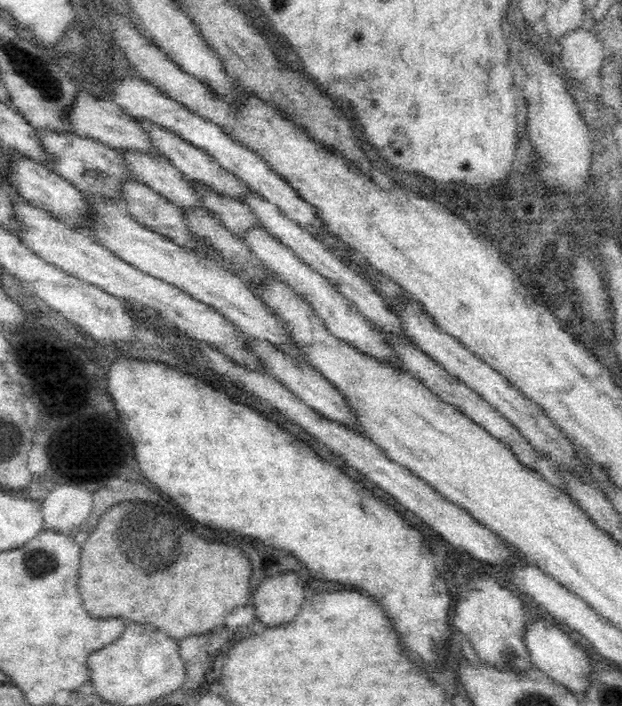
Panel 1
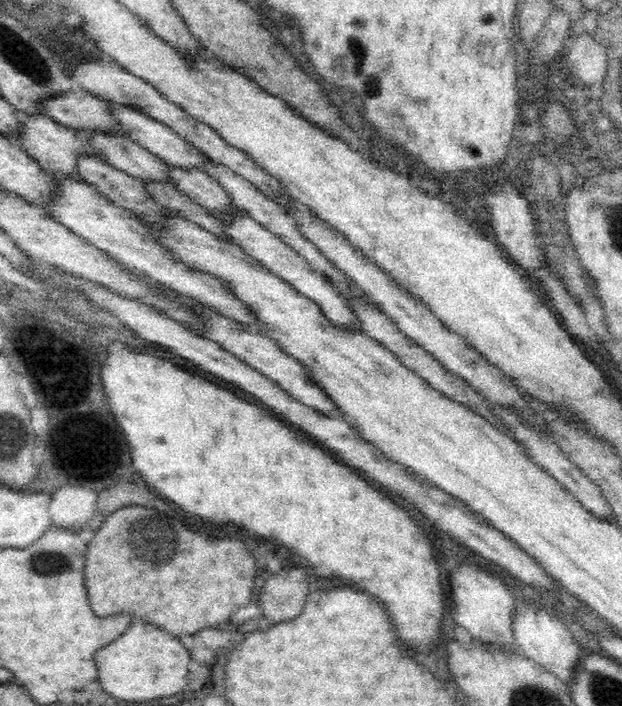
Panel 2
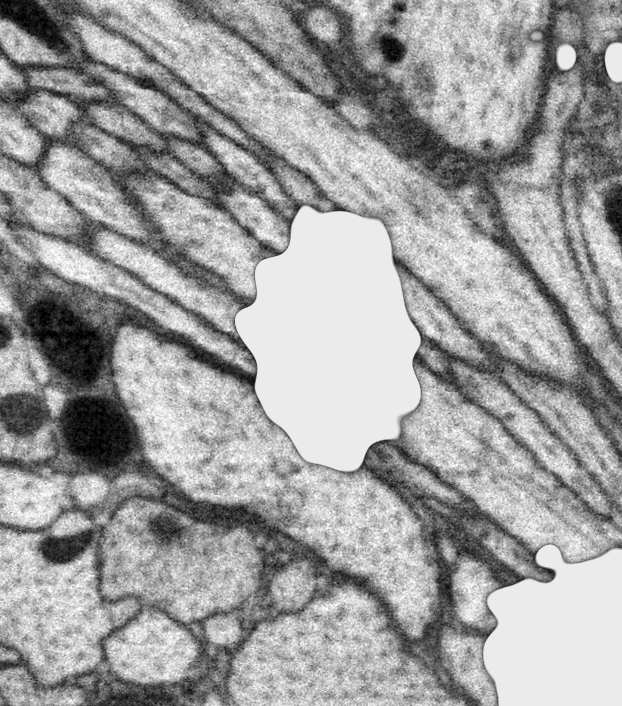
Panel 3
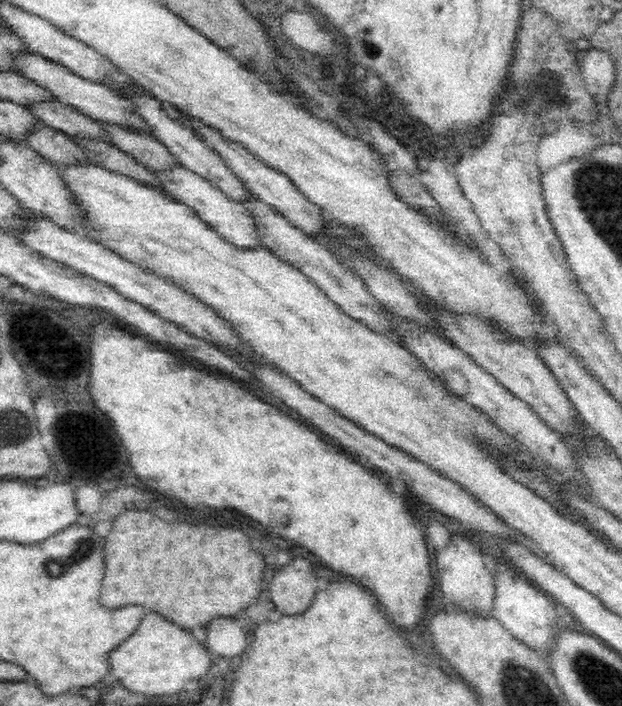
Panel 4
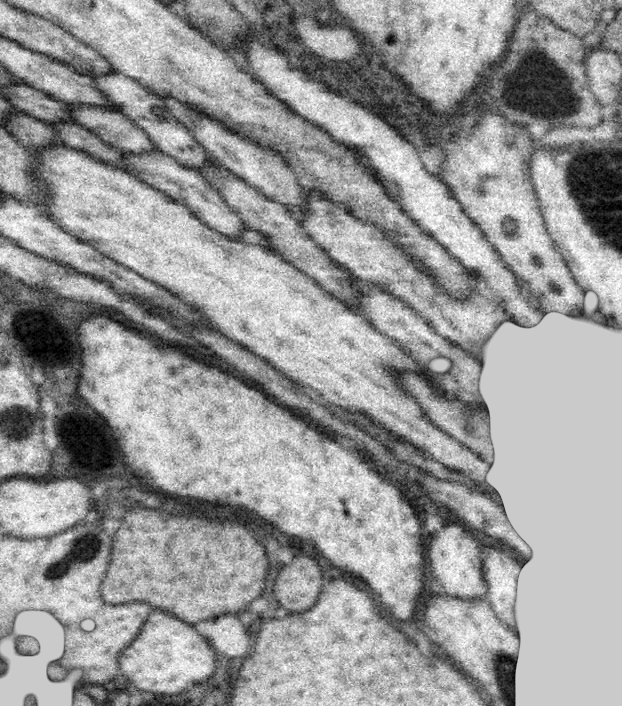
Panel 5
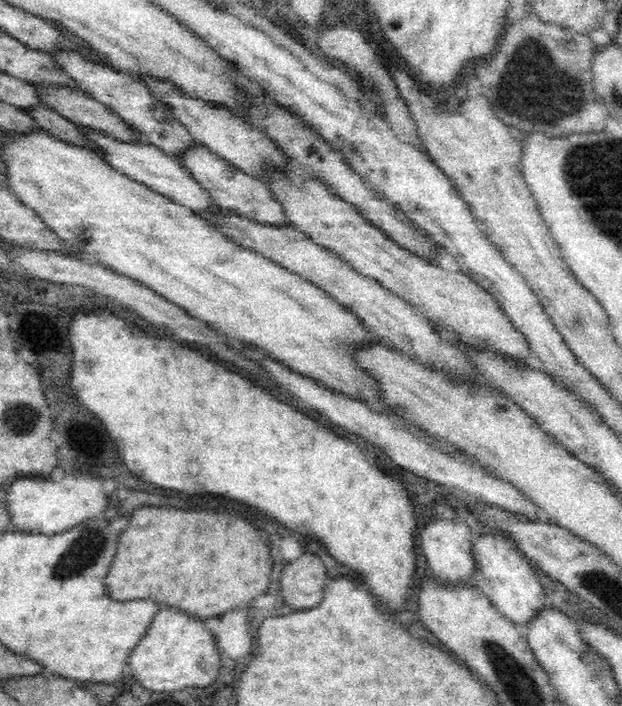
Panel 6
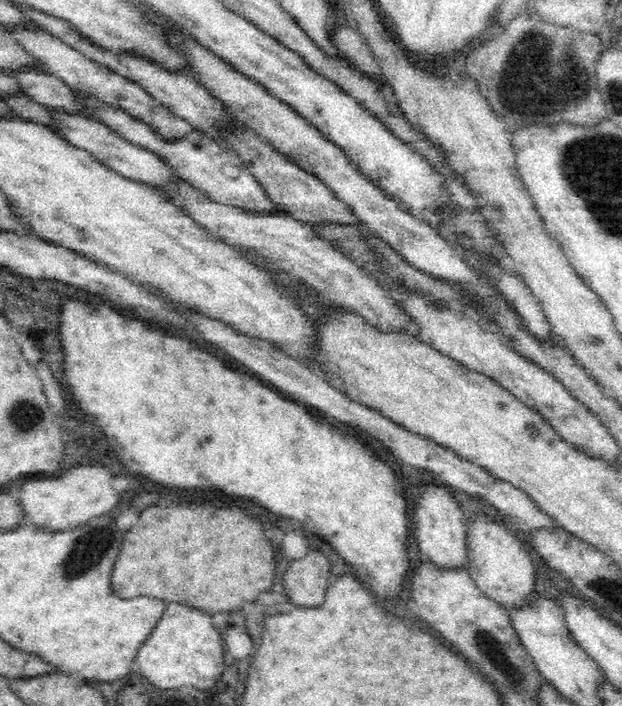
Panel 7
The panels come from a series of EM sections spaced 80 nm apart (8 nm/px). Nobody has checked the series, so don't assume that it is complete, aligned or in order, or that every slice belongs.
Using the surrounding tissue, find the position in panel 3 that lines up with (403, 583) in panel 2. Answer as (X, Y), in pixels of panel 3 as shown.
(407, 584)

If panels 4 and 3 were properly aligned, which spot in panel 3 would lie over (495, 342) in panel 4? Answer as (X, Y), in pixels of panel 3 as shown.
(510, 348)

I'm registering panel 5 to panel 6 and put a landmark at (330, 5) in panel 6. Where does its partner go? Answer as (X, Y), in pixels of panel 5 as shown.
(330, 5)

